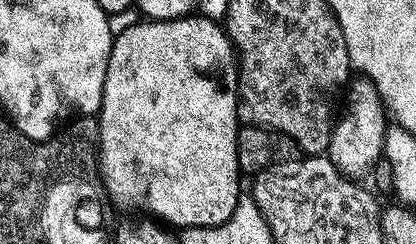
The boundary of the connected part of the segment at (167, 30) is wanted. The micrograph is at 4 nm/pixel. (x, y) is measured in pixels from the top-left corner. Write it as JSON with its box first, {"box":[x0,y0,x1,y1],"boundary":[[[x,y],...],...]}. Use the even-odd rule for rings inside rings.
{"box":[96,16,240,227],"boundary":[[[193,16],[164,21],[147,19],[143,25],[130,25],[119,37],[117,34],[113,38],[102,108],[96,114],[98,169],[111,203],[118,209],[143,209],[146,215],[153,215],[170,227],[223,225],[240,200],[238,110],[226,102],[228,91],[222,81],[206,81],[206,77],[202,77],[202,65],[214,61],[214,44],[202,35],[206,18]]]}

